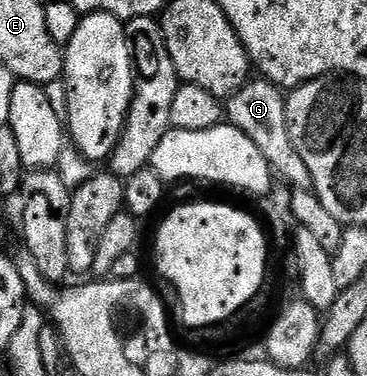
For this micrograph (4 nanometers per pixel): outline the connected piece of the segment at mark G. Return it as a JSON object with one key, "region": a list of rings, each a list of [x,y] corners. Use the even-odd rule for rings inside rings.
{"region":[[[266,78],[248,79],[241,90],[226,97],[225,116],[234,128],[241,129],[253,142],[257,142],[257,148],[265,154],[265,158],[271,164],[276,173],[279,172],[292,184],[292,189],[310,189],[311,175],[309,166],[301,159],[301,154],[293,146],[289,138],[289,126],[287,125],[287,102],[284,93],[276,85]]]}

